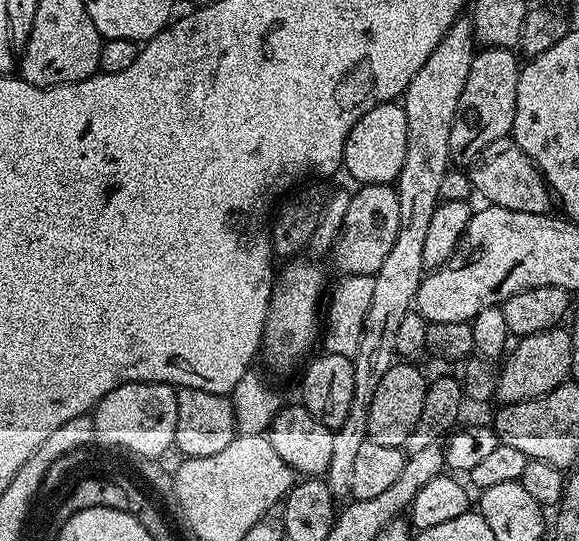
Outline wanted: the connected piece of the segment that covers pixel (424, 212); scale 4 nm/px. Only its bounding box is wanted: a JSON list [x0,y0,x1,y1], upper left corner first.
[324,19,476,499]

